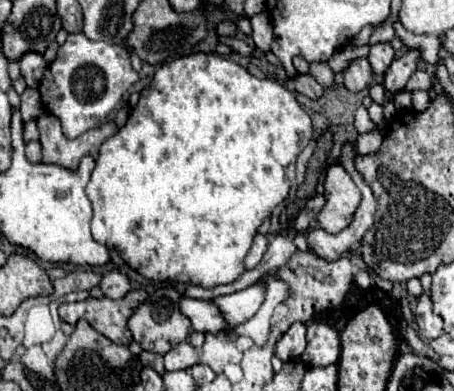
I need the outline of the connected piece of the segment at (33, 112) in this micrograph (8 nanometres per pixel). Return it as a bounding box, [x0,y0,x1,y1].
[21,89,41,121]

